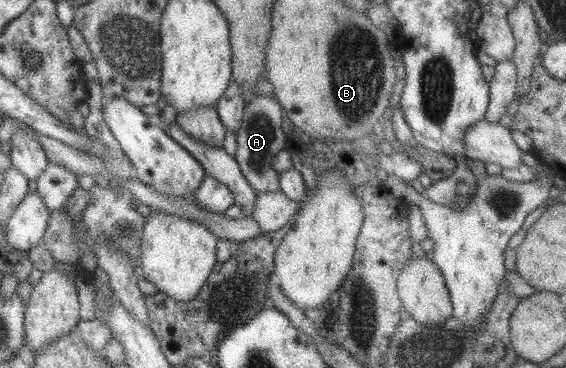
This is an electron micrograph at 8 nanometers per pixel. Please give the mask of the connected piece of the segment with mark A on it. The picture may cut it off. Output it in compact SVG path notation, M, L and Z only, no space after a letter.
M257 95L244 106L239 129L234 134L236 151L234 159L239 169L255 192L273 193L279 189L278 173L271 169L271 161L277 152L285 148L289 139L281 129L283 110L274 95Z

